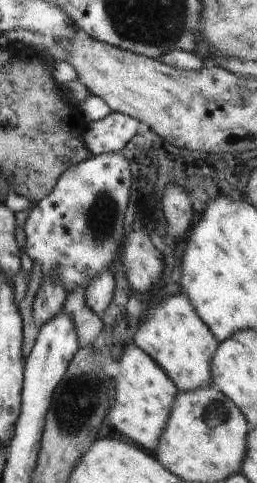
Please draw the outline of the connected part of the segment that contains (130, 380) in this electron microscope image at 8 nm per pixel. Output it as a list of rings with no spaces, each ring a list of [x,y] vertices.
[[[134,343],[126,346],[122,359],[114,364],[111,372],[116,380],[116,402],[109,410],[106,421],[137,446],[155,450],[179,392],[177,387],[162,367]]]

